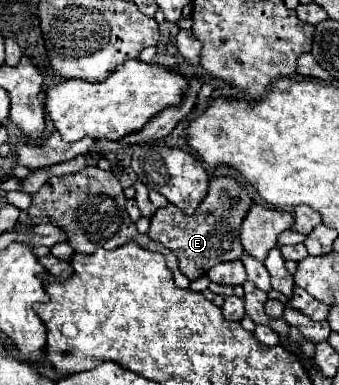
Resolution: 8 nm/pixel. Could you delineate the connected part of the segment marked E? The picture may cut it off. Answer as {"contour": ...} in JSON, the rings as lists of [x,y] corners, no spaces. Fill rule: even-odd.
{"contour":[[[212,177],[208,195],[194,215],[188,217],[180,213],[174,205],[166,205],[152,215],[148,235],[154,241],[168,247],[170,251],[174,251],[174,255],[178,257],[180,271],[190,281],[194,281],[206,275],[208,269],[212,269],[214,265],[242,257],[244,249],[238,231],[250,207],[252,207],[252,195],[246,187],[242,187],[242,183],[238,183],[232,177]]]}

